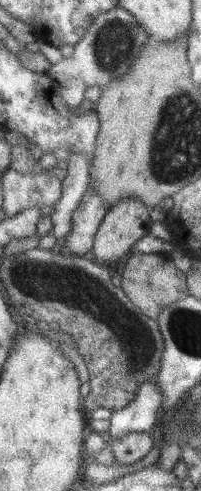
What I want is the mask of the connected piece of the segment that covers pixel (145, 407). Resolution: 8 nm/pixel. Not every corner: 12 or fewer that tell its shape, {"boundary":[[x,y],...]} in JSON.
{"boundary":[[155,380],[143,382],[134,400],[111,411],[115,440],[150,431],[161,400]]}

